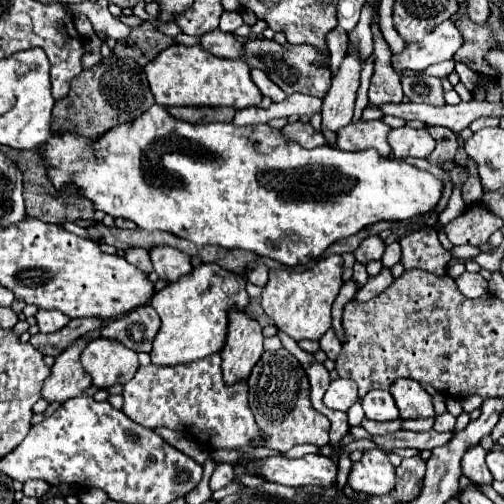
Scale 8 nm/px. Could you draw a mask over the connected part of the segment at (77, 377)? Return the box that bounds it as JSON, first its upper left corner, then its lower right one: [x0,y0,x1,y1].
[43,339,91,403]

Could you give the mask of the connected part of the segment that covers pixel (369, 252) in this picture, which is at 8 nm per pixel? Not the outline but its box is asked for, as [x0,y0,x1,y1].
[355,235,385,265]

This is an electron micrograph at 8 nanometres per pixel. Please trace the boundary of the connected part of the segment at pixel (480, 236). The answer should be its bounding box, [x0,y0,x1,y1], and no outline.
[445,203,503,245]

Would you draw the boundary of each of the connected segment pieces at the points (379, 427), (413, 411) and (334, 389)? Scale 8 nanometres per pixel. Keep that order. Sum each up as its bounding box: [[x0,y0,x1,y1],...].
[[361,419,401,435],[389,379,435,419],[325,379,359,411]]

